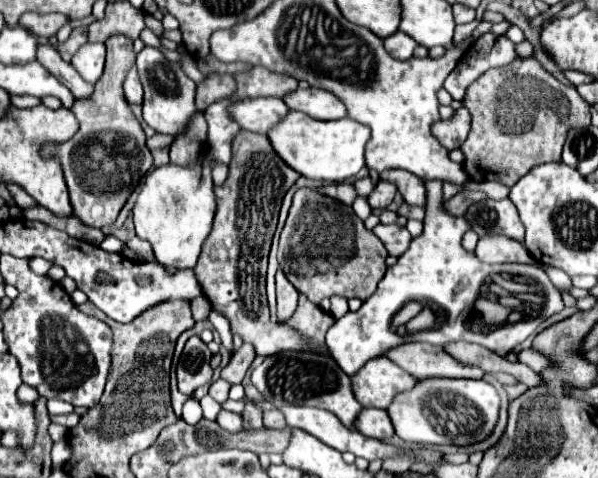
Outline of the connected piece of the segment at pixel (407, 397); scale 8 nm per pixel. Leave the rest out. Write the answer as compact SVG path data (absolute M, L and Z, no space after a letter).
M430 377L430 379L418 379L410 391L398 393L386 411L392 419L394 433L406 443L472 445L484 441L492 433L498 419L498 409L500 409L500 397L496 389L484 379L474 381L474 379Z

